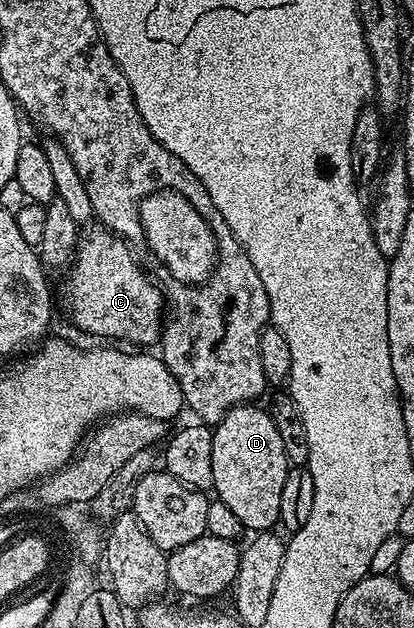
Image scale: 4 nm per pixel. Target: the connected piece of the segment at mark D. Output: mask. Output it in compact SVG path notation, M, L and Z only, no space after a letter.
M257 404L237 406L212 427L212 493L239 516L242 527L249 532L269 532L280 523L279 499L283 497L283 483L291 469L272 413L259 407Z

